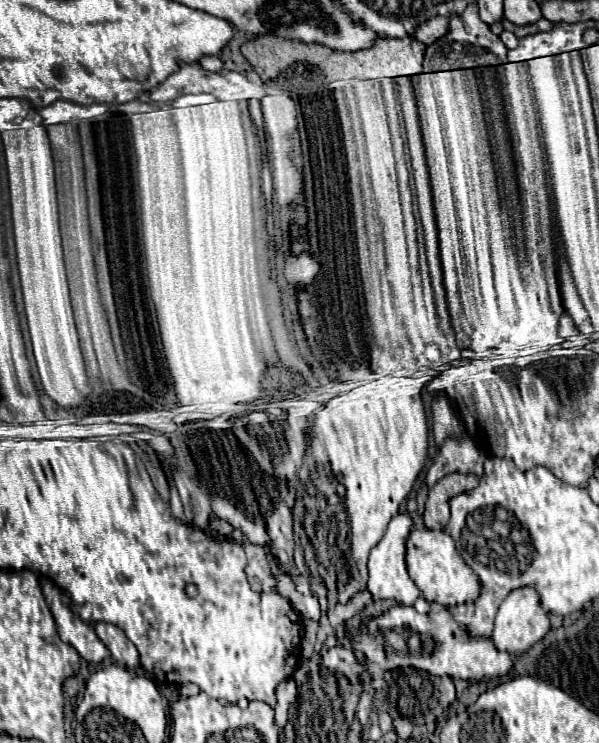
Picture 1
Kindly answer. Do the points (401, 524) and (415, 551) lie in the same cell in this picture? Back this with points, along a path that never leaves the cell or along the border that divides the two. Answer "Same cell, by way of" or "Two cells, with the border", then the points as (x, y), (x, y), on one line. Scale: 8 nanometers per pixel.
Two cells, with the border (417, 526), (407, 536), (405, 562), (407, 563), (408, 575), (418, 586), (421, 596)

